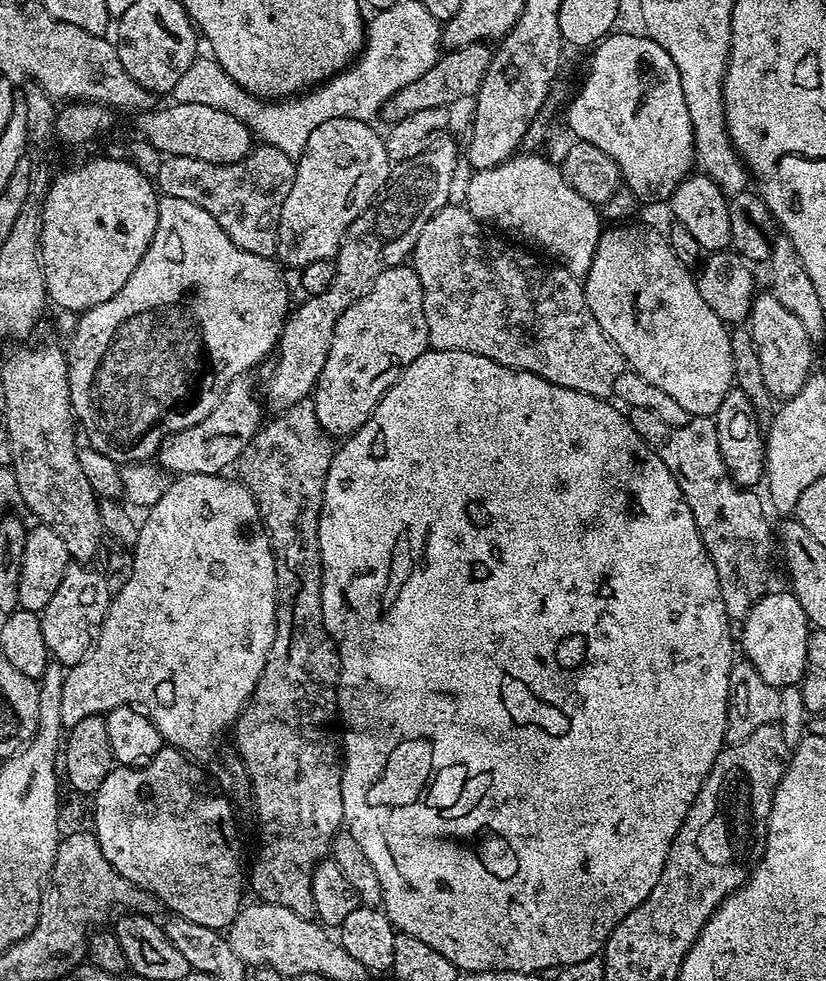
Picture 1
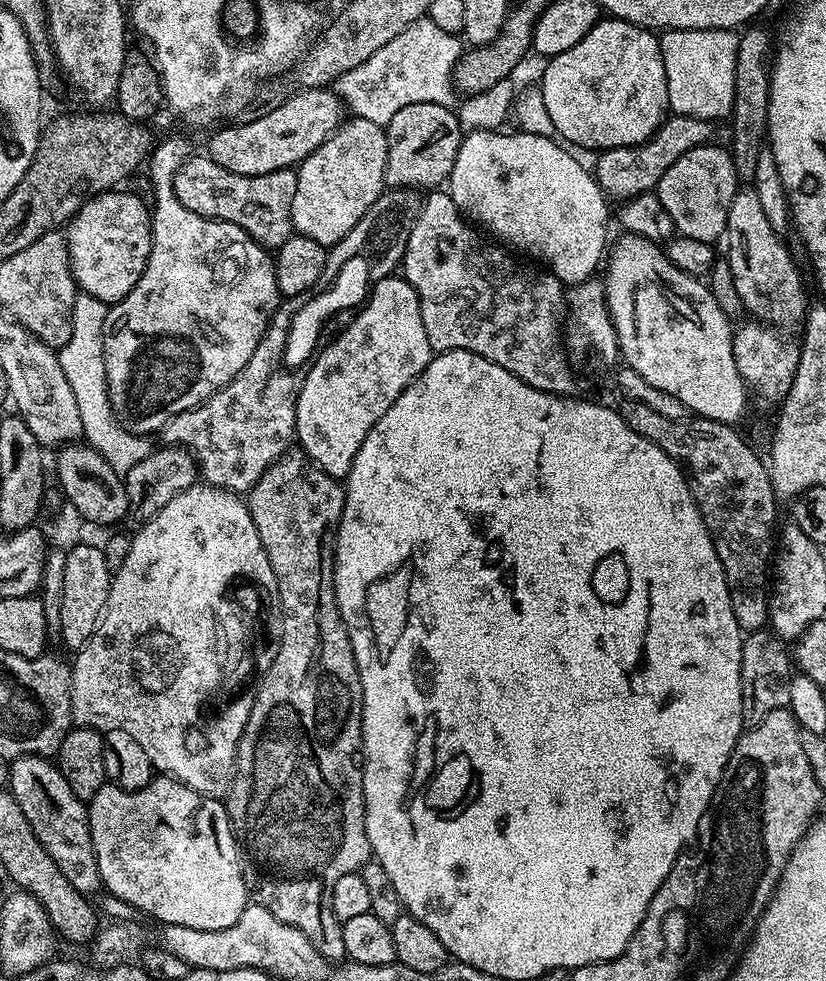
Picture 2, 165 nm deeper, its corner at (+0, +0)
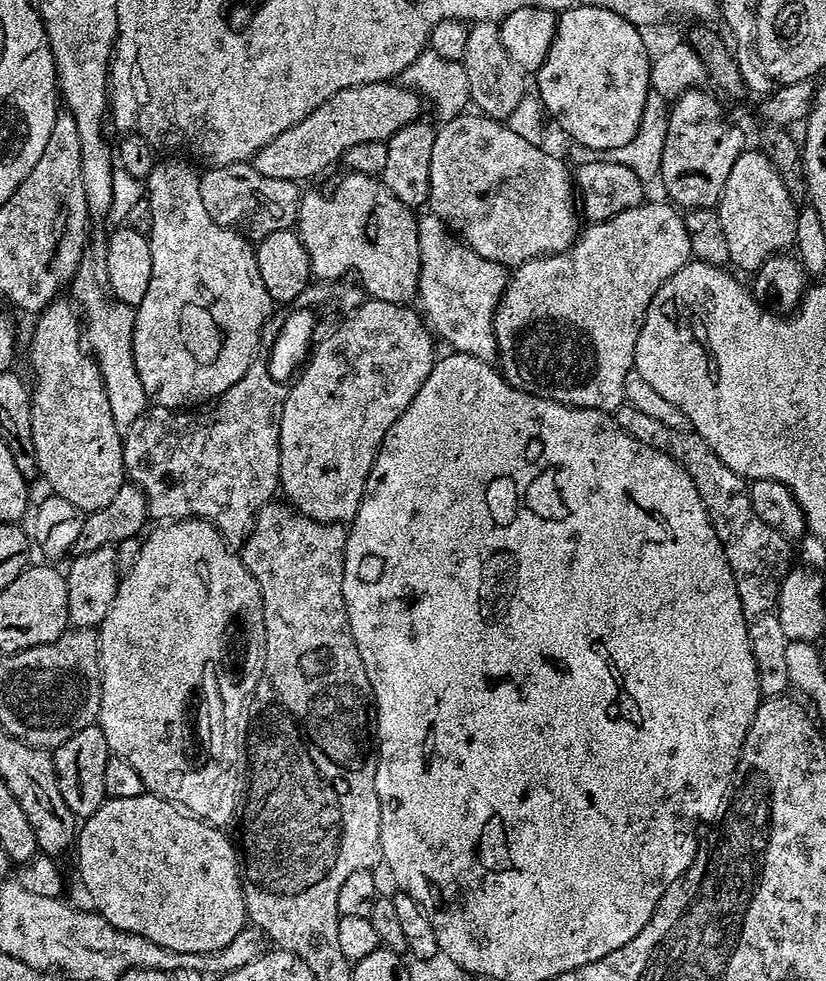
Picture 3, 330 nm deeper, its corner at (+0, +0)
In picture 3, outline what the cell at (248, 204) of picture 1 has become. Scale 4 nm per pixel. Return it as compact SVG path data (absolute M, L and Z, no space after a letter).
M245 162L209 167L200 177L200 193L206 211L218 226L233 228L245 238L259 238L295 225L302 188L295 180L266 178L266 174L258 174L251 163Z

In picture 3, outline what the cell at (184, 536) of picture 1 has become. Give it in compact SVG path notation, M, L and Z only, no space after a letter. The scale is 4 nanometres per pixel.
M189 518L168 522L163 526L156 526L156 529L152 533L150 532L143 537L140 553L138 554L138 562L134 562L134 570L123 573L120 585L116 591L116 597L110 606L110 611L106 613L106 618L98 629L100 638L100 715L98 723L102 734L106 734L109 753L113 757L125 760L130 766L134 766L141 785L151 795L171 798L173 801L178 802L178 788L180 786L176 784L176 780L180 776L170 774L170 772L186 768L184 752L182 750L186 750L188 732L186 732L186 722L184 722L182 708L184 708L184 696L188 692L184 682L188 680L188 676L190 676L188 672L190 670L182 670L182 668L194 668L194 654L196 656L204 654L202 658L208 658L210 654L216 652L216 646L220 642L220 632L224 631L224 625L228 623L229 616L232 616L232 613L236 613L236 608L240 608L240 604L244 604L244 608L252 608L252 604L256 604L256 587L258 587L258 582L250 574L250 570L246 570L246 566L240 560L239 555L229 547L216 527L206 520Z

